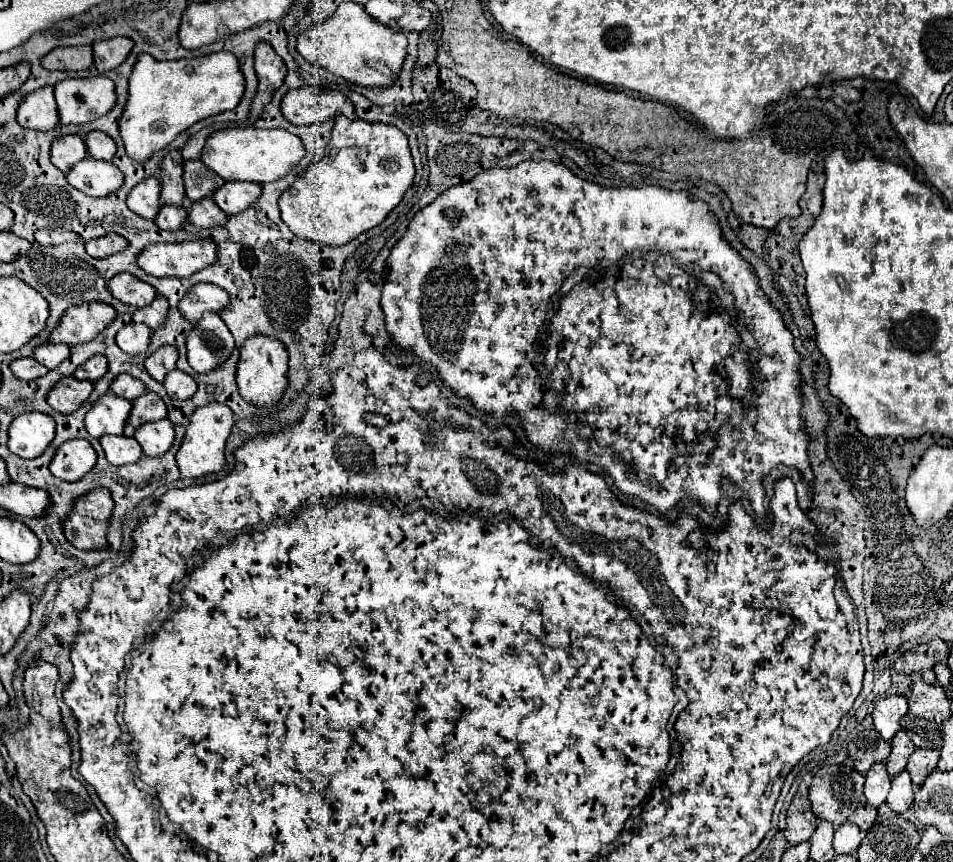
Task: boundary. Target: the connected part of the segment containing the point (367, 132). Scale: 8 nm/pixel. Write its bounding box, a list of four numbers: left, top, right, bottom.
[280,116,416,246]

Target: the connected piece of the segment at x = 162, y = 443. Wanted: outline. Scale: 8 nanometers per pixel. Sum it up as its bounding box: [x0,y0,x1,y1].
[134,420,174,458]

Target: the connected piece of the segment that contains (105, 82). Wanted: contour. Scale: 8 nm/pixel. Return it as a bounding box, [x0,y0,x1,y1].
[54,76,116,124]

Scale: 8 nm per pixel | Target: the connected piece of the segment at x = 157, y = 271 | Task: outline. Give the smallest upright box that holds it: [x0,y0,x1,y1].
[138,240,218,278]

